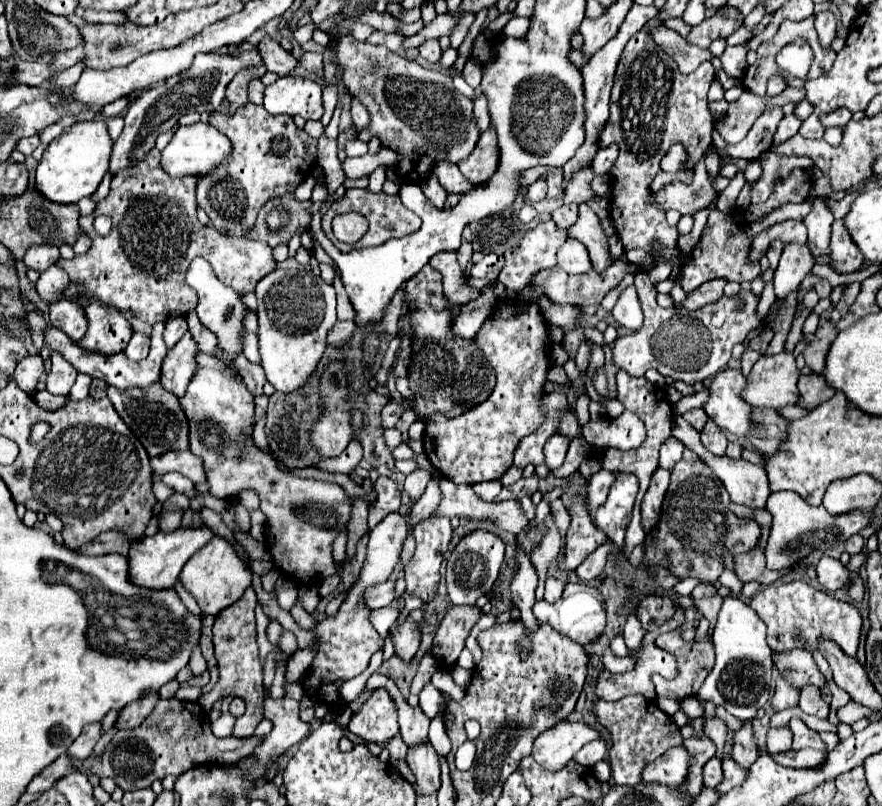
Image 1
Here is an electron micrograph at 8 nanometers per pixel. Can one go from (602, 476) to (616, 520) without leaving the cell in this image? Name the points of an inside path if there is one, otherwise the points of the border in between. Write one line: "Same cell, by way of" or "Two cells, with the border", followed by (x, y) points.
Two cells, with the border (592, 515), (595, 513), (595, 510), (598, 510), (606, 502), (610, 490), (610, 485), (613, 485), (617, 472)

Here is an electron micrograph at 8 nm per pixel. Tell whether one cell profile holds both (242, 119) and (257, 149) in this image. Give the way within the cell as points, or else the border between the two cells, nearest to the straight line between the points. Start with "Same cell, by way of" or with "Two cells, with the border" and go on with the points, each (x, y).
Same cell, by way of (256, 149)

